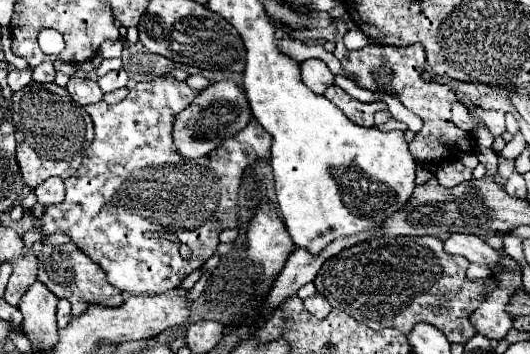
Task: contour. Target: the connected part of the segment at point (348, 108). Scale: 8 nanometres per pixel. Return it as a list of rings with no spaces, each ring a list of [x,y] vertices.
[[[331,85],[325,93],[323,93],[329,101],[333,101],[353,123],[361,125],[361,127],[373,127],[373,115],[377,111],[387,109],[387,105],[383,101],[375,101],[375,103],[361,103],[357,99],[353,99],[351,95],[347,95],[341,87]]]

